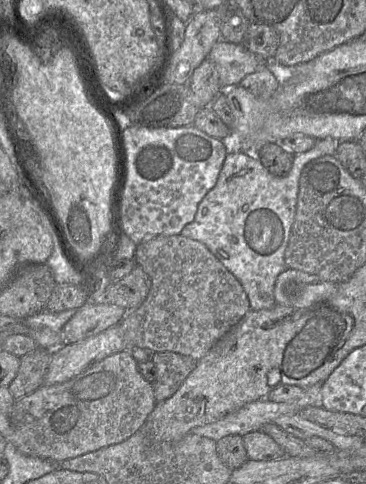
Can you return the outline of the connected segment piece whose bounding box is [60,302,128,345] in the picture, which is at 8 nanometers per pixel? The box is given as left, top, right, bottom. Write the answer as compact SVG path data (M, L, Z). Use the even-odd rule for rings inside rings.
M87 302L61 328L61 343L69 345L93 337L119 324L127 312L110 303Z

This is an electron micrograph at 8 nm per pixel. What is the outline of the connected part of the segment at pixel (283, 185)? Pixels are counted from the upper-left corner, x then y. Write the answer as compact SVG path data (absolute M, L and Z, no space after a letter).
M332 137L316 139L314 147L310 150L293 154L291 169L284 177L271 174L253 152L230 151L223 162L215 186L199 203L194 220L182 229L181 235L203 243L236 277L247 294L250 309L269 309L276 305L274 285L277 276L287 268L285 250L296 214L302 169L314 159L325 155L336 155L339 142Z

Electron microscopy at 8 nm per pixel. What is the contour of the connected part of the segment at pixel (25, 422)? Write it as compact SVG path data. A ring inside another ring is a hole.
M129 350L121 351L94 363L86 370L66 382L51 386L42 385L39 389L32 392L31 394L17 399L9 413L10 436L6 439L6 441L12 443L17 448L17 450L19 450L24 455L39 457L42 459L54 461L56 463L61 463L67 459L75 458L77 456L93 452L110 445L118 444L130 438L144 425L147 417L153 411L156 405L152 383L145 380L145 378L140 374L137 364L138 362L131 356Z

